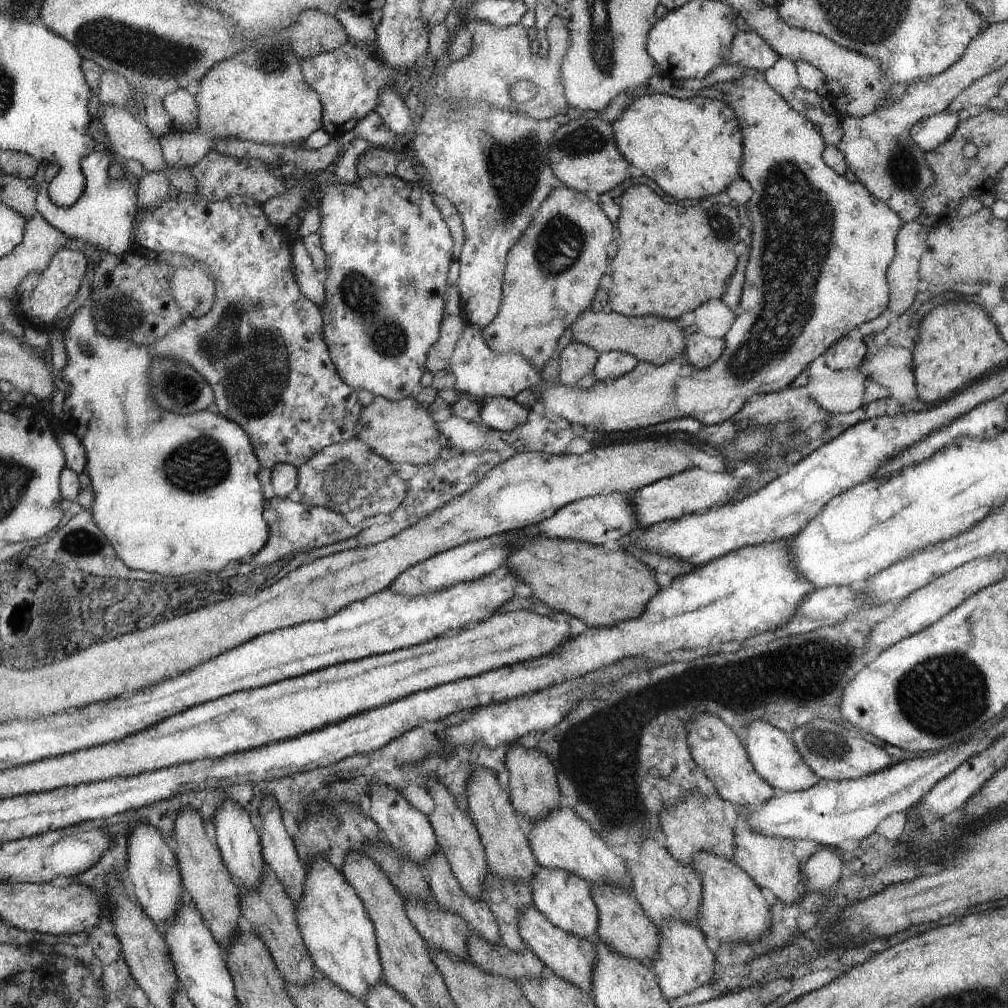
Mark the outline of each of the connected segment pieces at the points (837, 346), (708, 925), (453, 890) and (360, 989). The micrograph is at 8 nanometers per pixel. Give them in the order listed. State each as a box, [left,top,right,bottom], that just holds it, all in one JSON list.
[[825,337,867,371],[692,850,771,945],[422,844,501,946],[295,858,383,1003]]

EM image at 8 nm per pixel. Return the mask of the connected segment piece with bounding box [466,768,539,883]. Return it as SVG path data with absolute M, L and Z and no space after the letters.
M476 768L470 774L470 780L466 780L466 804L470 818L481 838L490 870L502 880L518 878L530 883L539 862L534 858L523 833L524 818L515 811L497 776L486 768Z

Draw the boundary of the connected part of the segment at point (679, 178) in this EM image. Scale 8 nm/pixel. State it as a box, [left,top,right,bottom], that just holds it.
[609,92,744,200]

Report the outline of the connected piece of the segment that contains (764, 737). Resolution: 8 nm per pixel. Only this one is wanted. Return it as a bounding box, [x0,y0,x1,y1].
[742,722,816,793]

